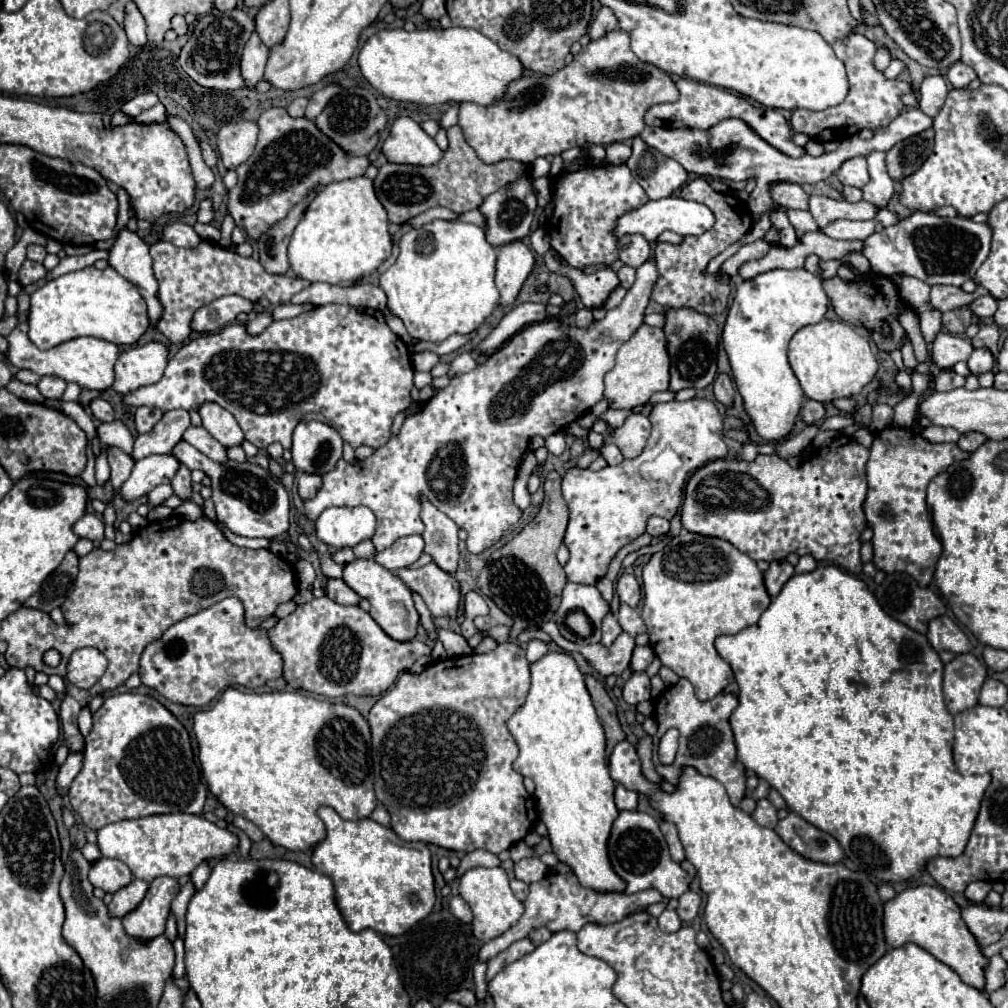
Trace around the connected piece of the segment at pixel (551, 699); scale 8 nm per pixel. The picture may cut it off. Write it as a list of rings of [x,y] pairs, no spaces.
[[[548,652],[530,666],[532,688],[524,706],[508,720],[508,730],[516,738],[520,756],[514,762],[514,770],[522,776],[530,776],[536,784],[536,806],[540,820],[548,828],[552,850],[560,862],[568,864],[578,882],[596,892],[624,892],[626,882],[612,870],[608,858],[608,838],[618,808],[614,804],[616,782],[608,774],[606,766],[606,740],[596,710],[590,702],[590,694],[584,684],[584,674],[578,670],[572,656],[562,652]]]

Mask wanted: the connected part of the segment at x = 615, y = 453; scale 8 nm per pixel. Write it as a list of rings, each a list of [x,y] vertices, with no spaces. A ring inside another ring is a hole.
[[[606,442],[606,444],[602,444],[598,450],[596,450],[608,464],[620,464],[622,460],[624,460],[624,456],[620,454],[620,450],[618,450],[618,446],[616,444],[612,444],[612,442]]]

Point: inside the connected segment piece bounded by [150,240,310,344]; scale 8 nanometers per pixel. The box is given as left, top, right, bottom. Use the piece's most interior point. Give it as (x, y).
(187, 279)

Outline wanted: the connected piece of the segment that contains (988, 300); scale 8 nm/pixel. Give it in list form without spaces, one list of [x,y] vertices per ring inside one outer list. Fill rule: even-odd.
[[[988,294],[988,296],[978,296],[978,298],[972,300],[970,308],[972,308],[972,312],[974,312],[978,318],[994,316],[994,312],[998,310],[998,300],[992,298],[990,294]]]

